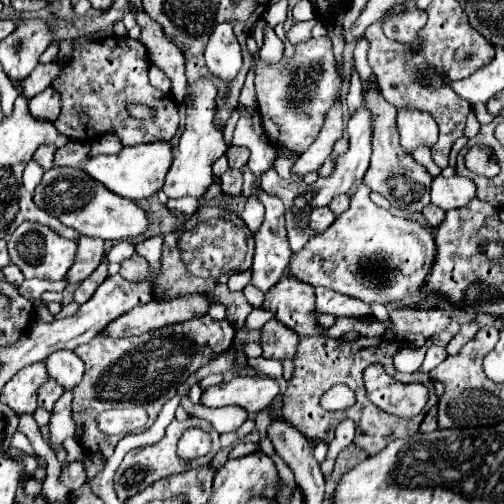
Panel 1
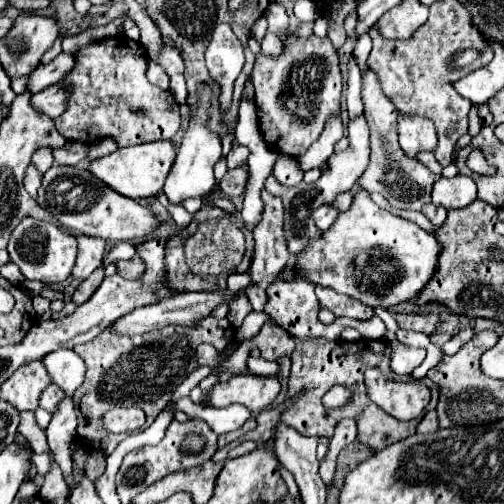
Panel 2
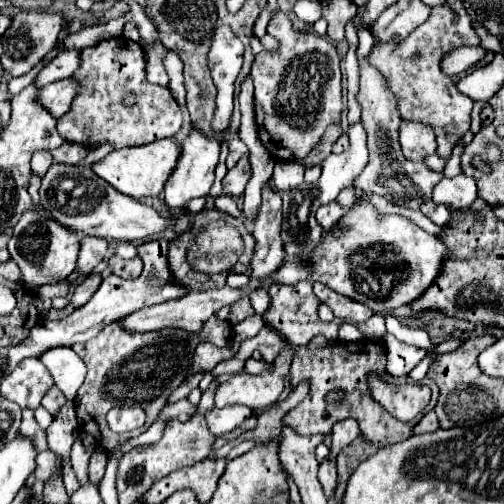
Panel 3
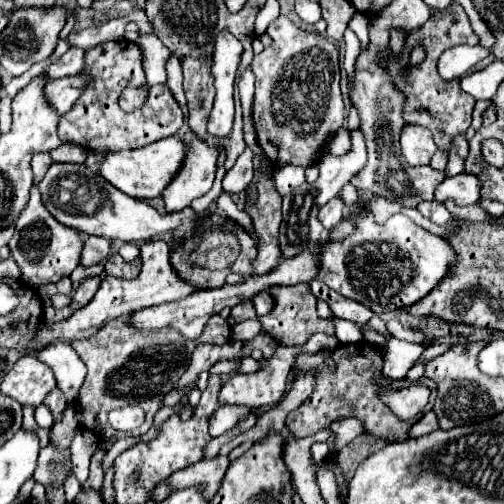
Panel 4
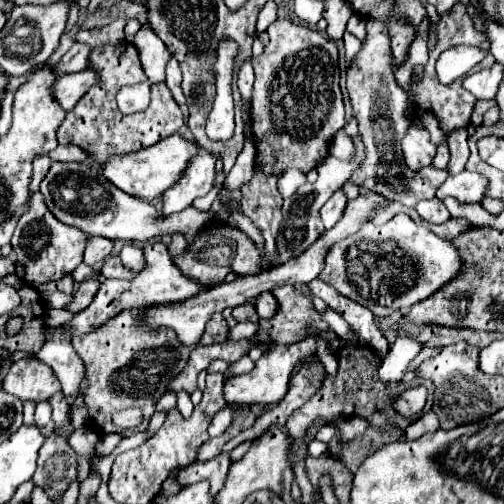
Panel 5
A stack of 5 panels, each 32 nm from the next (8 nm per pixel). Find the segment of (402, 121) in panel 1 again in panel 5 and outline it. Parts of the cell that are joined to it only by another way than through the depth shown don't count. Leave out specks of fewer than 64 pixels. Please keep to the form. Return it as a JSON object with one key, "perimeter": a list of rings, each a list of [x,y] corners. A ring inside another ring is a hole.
{"perimeter":[[[410,126],[408,134],[402,140],[402,152],[404,152],[406,166],[410,170],[418,172],[420,168],[432,164],[432,160],[436,156],[436,144],[430,140],[428,130]]]}

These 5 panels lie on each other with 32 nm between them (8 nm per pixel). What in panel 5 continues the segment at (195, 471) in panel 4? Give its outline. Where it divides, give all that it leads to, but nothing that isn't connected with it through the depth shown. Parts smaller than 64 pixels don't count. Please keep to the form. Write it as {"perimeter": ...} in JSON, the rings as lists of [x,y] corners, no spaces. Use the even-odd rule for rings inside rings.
{"perimeter":[[[222,452],[218,456],[214,456],[212,460],[206,460],[206,462],[194,462],[186,468],[182,468],[178,472],[178,482],[182,486],[188,486],[188,484],[194,484],[194,482],[202,482],[202,480],[208,480],[210,482],[210,488],[212,488],[212,494],[220,492],[224,488],[224,482],[228,478],[228,470],[230,470],[230,454],[228,452]]]}

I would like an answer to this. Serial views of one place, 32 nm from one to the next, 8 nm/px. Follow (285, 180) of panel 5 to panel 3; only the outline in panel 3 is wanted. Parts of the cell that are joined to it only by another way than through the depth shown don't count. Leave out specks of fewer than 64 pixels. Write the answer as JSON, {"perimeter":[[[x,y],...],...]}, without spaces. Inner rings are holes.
{"perimeter":[[[276,162],[272,180],[278,190],[292,190],[304,182],[304,166],[296,162]]]}

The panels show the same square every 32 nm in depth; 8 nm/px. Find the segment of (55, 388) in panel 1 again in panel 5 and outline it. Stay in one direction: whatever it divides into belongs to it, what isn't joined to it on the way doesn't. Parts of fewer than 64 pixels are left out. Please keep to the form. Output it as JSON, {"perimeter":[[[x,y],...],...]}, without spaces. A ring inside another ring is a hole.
{"perimeter":[[[62,392],[52,396],[50,404],[52,404],[52,420],[56,424],[56,430],[62,430],[64,426],[68,426],[70,420],[70,404],[64,400]]]}

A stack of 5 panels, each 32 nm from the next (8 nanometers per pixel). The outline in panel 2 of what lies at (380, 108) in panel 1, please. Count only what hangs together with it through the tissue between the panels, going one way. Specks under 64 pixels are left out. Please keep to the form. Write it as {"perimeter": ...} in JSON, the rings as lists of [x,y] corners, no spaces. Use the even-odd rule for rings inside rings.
{"perimeter":[[[368,68],[362,74],[362,102],[364,102],[364,118],[370,128],[370,164],[358,180],[358,186],[368,192],[380,192],[392,206],[420,210],[430,202],[432,184],[440,178],[440,174],[432,174],[422,162],[408,160],[398,144],[398,110],[392,100],[384,94],[378,74]]]}

